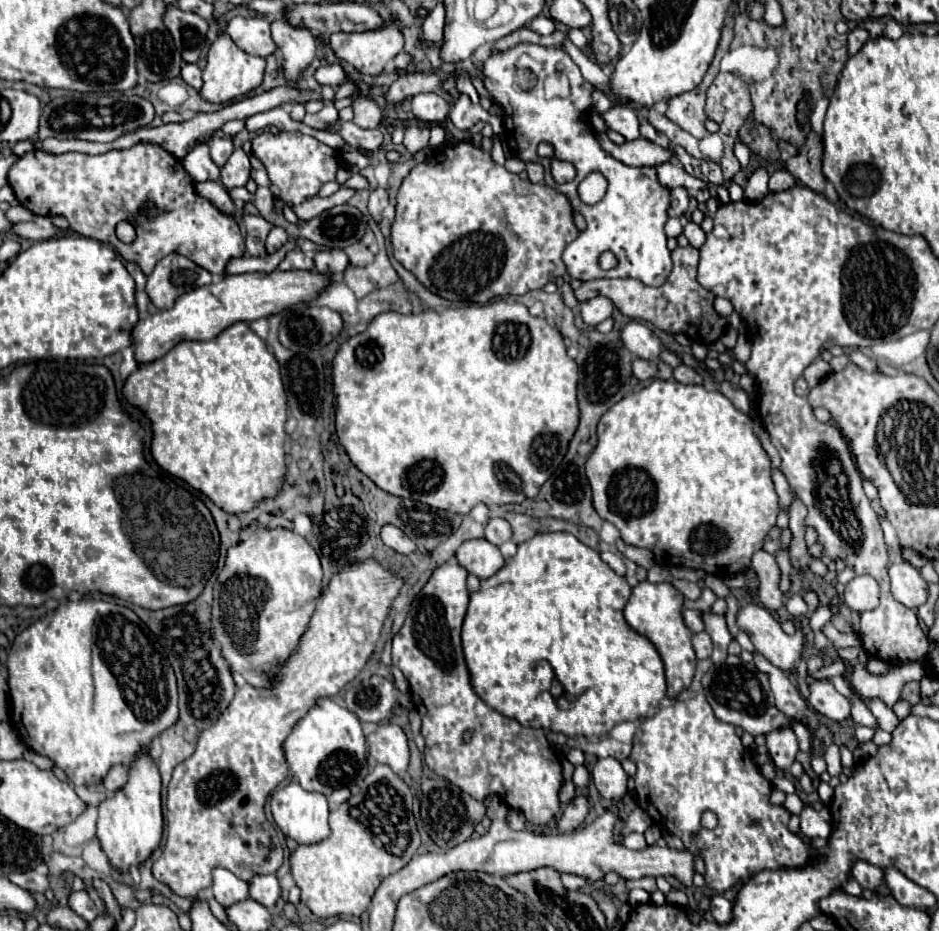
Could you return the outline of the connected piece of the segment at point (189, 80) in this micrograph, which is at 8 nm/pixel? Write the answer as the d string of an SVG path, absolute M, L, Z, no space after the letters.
M183 63L183 67L181 67L181 77L183 77L183 81L185 81L187 85L191 85L191 87L195 87L195 89L199 89L199 87L203 85L201 69L199 69L197 65L193 65L193 63Z

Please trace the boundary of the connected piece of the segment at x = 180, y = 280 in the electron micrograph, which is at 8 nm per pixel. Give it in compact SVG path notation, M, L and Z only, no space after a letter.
M171 253L155 265L151 275L147 275L145 291L157 309L171 309L179 295L209 285L211 279L207 269L179 253Z

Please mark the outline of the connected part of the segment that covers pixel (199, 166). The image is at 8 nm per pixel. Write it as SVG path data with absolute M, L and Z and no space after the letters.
M205 143L193 147L193 151L185 155L183 167L193 181L219 181L219 167L211 161Z

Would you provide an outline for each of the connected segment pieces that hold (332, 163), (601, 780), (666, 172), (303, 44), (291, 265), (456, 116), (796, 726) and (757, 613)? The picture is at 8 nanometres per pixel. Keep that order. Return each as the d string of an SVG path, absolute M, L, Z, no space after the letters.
M281 131L279 135L273 133L261 133L253 139L253 153L263 161L269 173L269 181L277 191L277 199L289 203L289 205L301 205L305 199L311 199L317 195L321 185L327 181L335 181L337 169L341 167L339 151L319 143L315 137L303 135L299 131L287 133Z
M613 757L599 759L591 771L591 777L605 799L619 801L627 793L627 773Z
M663 163L657 167L657 179L663 187L673 189L673 187L685 187L689 191L689 195L695 195L699 189L709 189L712 197L718 198L715 188L710 188L708 183L691 177L689 173L683 171L683 167L679 167L677 163Z
M285 17L271 23L271 33L283 55L281 69L285 73L285 79L295 81L303 73L303 69L309 67L309 63L315 59L315 37L305 27L293 27L291 23L285 23Z
M293 249L281 261L279 269L281 271L289 271L289 269L313 269L313 259L309 259L307 255L303 255L301 249Z
M459 95L449 111L449 119L457 129L471 129L477 121L484 121L492 124L494 134L503 133L503 120L500 117L492 116L485 111L479 103L473 103L467 95Z
M794 722L789 726L783 726L784 728L791 728L797 735L799 745L803 746L802 752L808 752L811 747L810 735L807 727L799 722Z
M747 605L739 609L737 625L751 637L755 649L765 655L771 665L783 673L797 675L797 665L801 661L805 643L801 631L793 635L783 633L779 621L761 605Z

